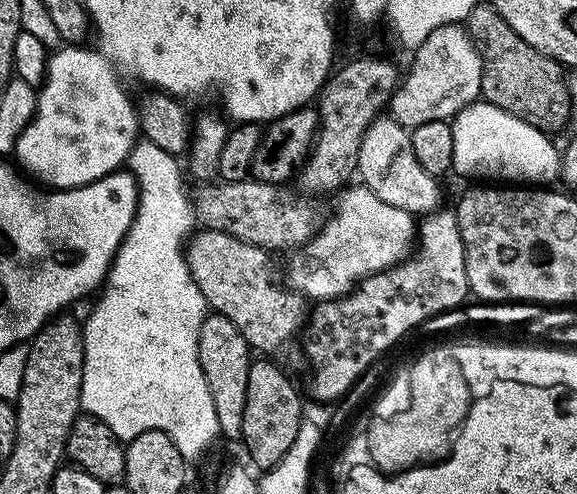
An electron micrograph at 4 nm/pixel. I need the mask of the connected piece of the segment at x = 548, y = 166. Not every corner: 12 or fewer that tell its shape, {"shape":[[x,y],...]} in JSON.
{"shape":[[478,101],[451,120],[453,171],[549,185],[561,151],[527,121]]}

